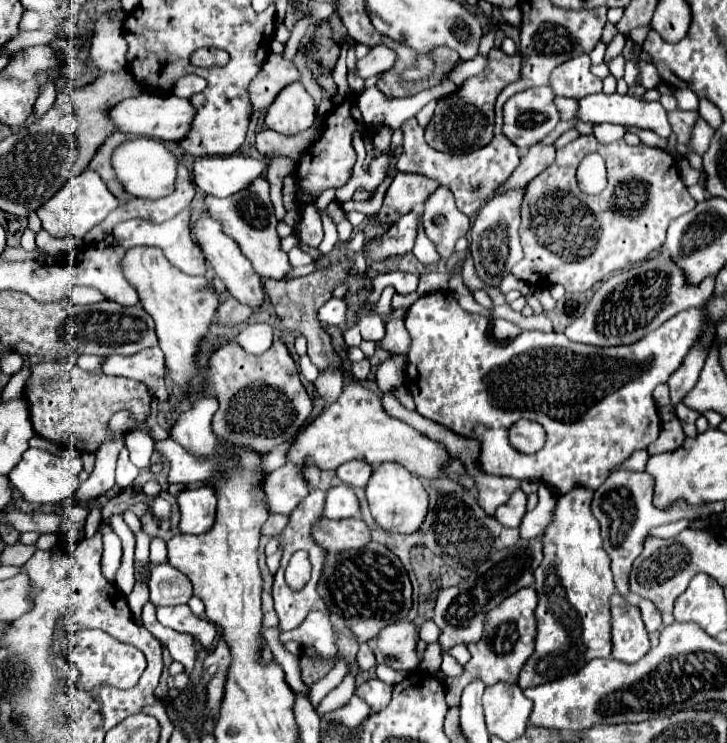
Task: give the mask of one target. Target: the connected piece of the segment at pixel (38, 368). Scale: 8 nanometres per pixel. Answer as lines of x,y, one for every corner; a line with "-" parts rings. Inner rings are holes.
36,363
36,365
28,365
30,369
30,377
24,385
24,395
28,401
28,411
30,411
30,421
34,431
54,443
82,443
82,449
88,451
96,451
102,441
106,441
106,437
110,435
108,429
108,421
116,411
128,411
134,417
136,427
142,425
148,417
150,417
150,401
152,395
148,391
148,387
140,381
134,379
126,379
126,377
114,377
114,375
90,375
86,371
80,371
76,367
76,379
66,385
60,387
56,393
48,393
44,391
44,381
50,381
54,375
66,377
74,371
70,371
68,363

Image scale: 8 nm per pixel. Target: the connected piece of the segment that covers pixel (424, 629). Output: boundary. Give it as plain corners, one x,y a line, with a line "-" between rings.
424,621
424,623
420,625
418,633
420,633
420,639
426,641
426,643
434,643
434,641
440,637
438,627
434,625
434,621

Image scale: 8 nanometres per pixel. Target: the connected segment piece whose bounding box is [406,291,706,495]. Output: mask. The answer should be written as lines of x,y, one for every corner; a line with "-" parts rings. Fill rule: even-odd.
448,291
432,293
418,297
406,315
406,329
412,337
406,385
418,389
410,391
410,395
414,397
416,411
420,415
450,427
458,435
480,439
482,453
478,461
486,473
512,477
518,481
544,481
556,487
554,491
558,495
564,495
574,487
596,491
614,467
624,463
634,451
646,449
658,437
660,417
652,391
656,385
666,383
668,377
680,367
688,349
698,341
704,321
704,307
682,311
638,343
620,347
574,343
556,331
522,331
518,339
494,345
488,335
486,317
464,311
-
518,419
536,421
546,429
546,445
536,455
524,455
510,445
508,429

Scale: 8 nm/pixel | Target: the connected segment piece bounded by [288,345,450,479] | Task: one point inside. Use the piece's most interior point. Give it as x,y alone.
357,426

